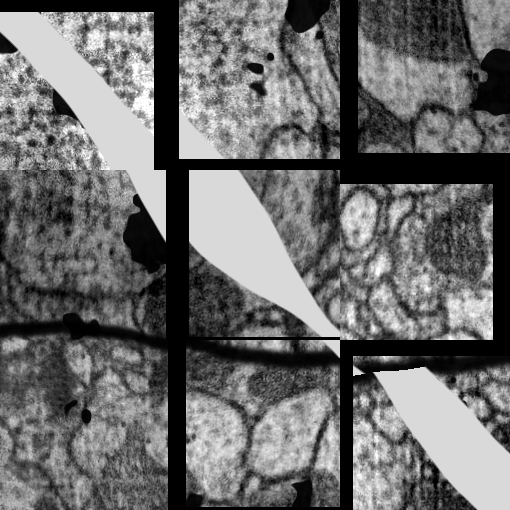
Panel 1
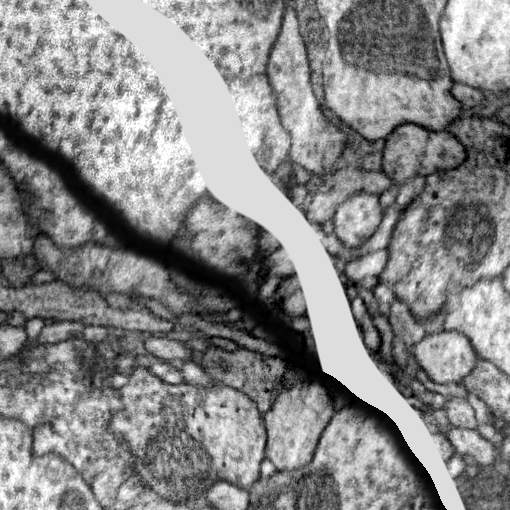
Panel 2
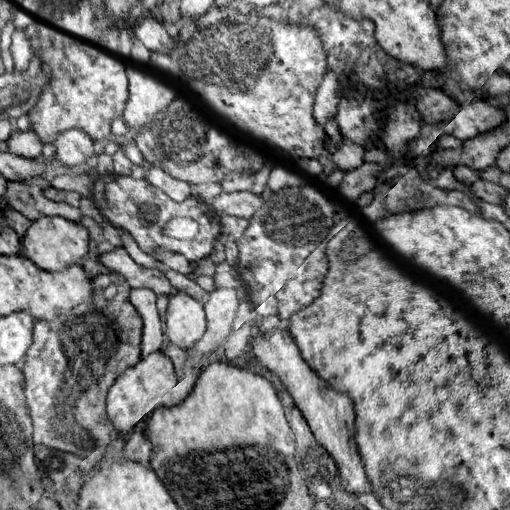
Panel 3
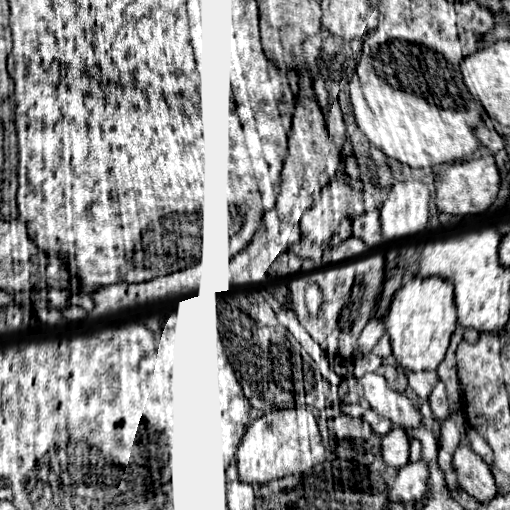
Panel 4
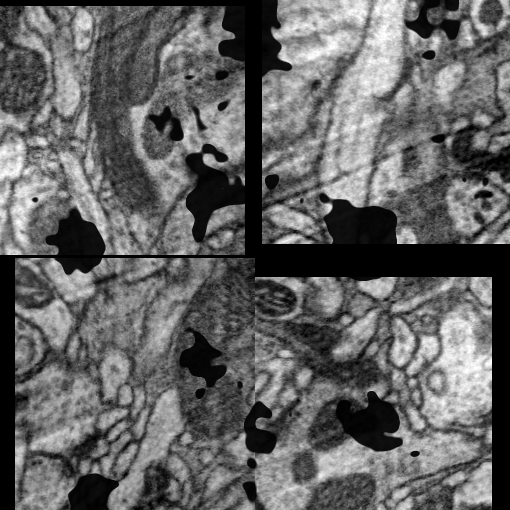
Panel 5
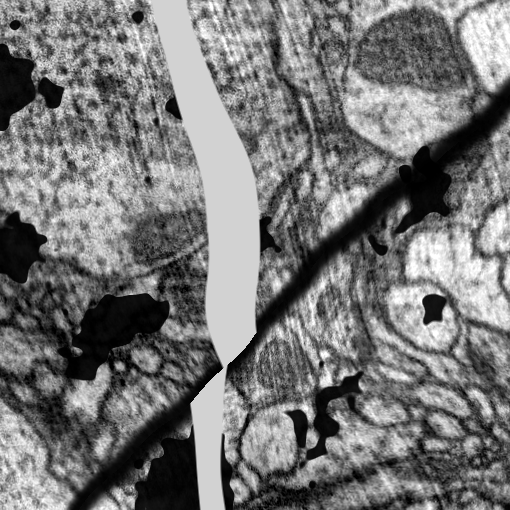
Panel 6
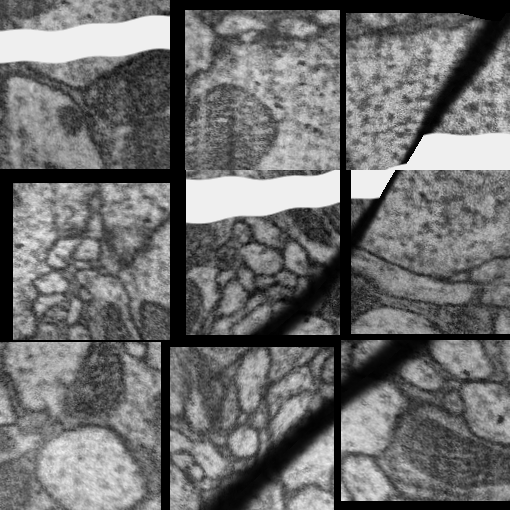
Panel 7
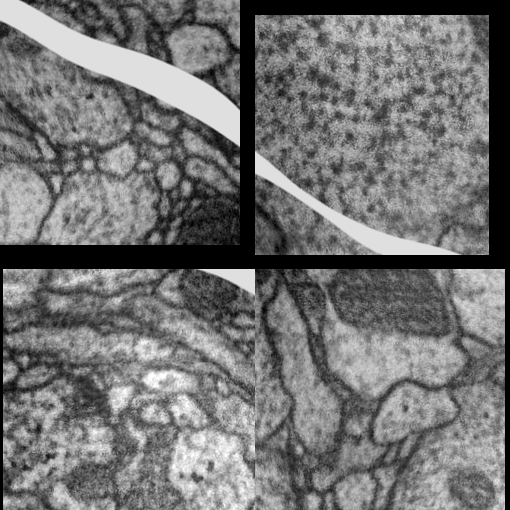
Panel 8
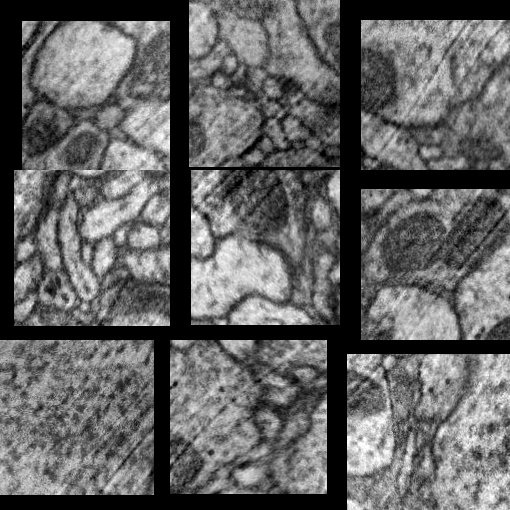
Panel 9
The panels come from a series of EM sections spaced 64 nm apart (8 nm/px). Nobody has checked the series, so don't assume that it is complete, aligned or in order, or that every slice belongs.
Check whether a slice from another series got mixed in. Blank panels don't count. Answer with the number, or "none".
5

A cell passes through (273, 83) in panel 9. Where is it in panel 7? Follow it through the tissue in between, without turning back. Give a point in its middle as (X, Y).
(295, 260)

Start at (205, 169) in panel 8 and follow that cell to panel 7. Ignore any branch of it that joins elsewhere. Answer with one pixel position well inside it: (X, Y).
(291, 412)

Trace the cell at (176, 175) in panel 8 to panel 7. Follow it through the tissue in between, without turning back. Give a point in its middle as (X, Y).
(243, 442)

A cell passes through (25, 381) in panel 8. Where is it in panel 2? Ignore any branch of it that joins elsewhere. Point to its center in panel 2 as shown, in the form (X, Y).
(59, 331)

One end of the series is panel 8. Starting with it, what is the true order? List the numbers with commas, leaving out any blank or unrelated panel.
8, 2, 1, 3, 6, 9, 4, 7

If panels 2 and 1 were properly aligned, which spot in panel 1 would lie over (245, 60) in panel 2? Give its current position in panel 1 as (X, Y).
(265, 38)

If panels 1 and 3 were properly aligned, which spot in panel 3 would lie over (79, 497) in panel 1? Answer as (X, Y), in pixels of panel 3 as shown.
(291, 14)

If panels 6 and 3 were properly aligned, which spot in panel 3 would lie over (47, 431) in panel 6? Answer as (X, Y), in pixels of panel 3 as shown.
(384, 57)

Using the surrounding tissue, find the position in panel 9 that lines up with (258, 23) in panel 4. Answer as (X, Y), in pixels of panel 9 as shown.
(480, 362)

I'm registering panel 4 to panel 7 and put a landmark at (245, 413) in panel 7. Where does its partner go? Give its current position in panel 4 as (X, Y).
(366, 439)

